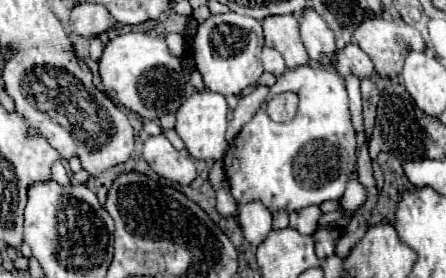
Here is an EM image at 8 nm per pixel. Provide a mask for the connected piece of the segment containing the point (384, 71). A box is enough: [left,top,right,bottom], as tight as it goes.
[353,16,425,80]

